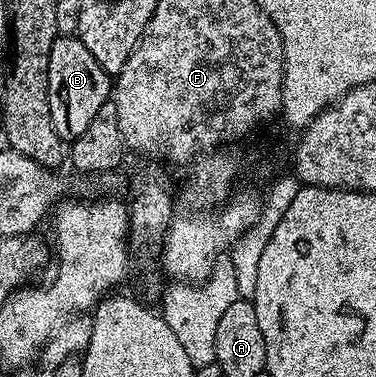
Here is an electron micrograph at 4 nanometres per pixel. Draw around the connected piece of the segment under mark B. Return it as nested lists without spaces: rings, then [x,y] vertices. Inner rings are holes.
[[[59,35],[48,57],[48,105],[52,109],[52,125],[56,125],[56,133],[60,133],[62,140],[80,137],[111,95],[111,76],[96,65],[96,57],[74,35]]]

